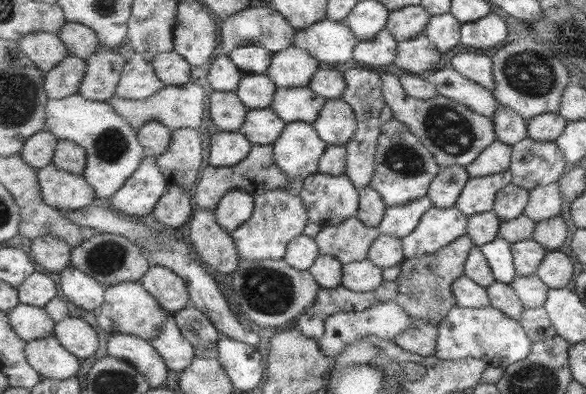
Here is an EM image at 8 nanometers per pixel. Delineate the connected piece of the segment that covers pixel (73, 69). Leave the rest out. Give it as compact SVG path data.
M68 55L55 69L48 71L45 90L50 99L66 98L81 90L87 73L86 59Z

